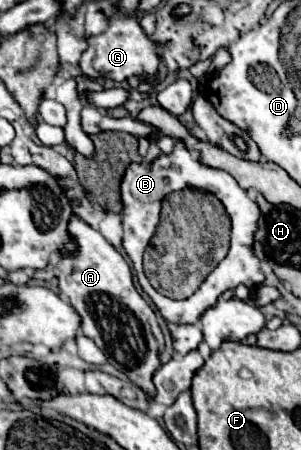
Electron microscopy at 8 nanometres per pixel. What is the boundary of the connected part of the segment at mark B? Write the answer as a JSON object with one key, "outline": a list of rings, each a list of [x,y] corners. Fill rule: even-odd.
{"outline":[[[176,142],[174,152],[168,156],[160,156],[156,158],[156,162],[152,164],[130,164],[126,168],[124,180],[122,180],[122,228],[124,228],[124,238],[122,238],[122,246],[126,250],[126,254],[130,256],[138,282],[142,286],[142,290],[152,298],[154,306],[158,308],[158,312],[162,314],[162,318],[170,324],[196,324],[200,318],[200,312],[204,312],[204,308],[210,308],[212,304],[216,304],[216,300],[230,288],[236,288],[238,284],[244,284],[248,288],[256,288],[264,282],[264,274],[260,272],[260,260],[256,260],[254,252],[252,252],[252,242],[254,242],[254,232],[256,232],[256,220],[258,220],[258,206],[246,196],[246,190],[242,190],[234,178],[224,172],[224,170],[216,170],[216,168],[208,168],[200,162],[196,152],[190,152],[184,148],[184,144]],[[186,188],[198,188],[198,190],[206,190],[210,194],[214,194],[226,208],[230,220],[232,220],[232,242],[230,242],[230,250],[228,256],[206,276],[206,280],[202,282],[202,286],[184,300],[172,300],[162,296],[160,292],[156,292],[152,288],[152,284],[148,282],[148,278],[144,276],[142,270],[142,254],[146,250],[146,246],[150,244],[152,236],[156,234],[156,228],[160,224],[160,208],[162,208],[162,200],[174,192],[174,190],[186,190]]]}

